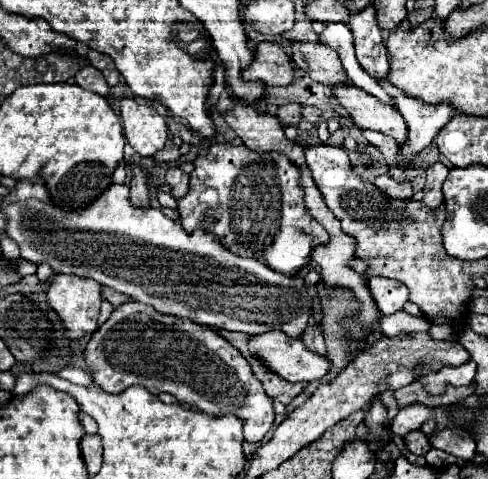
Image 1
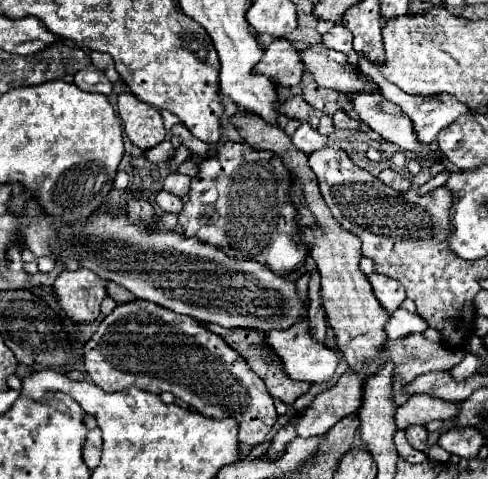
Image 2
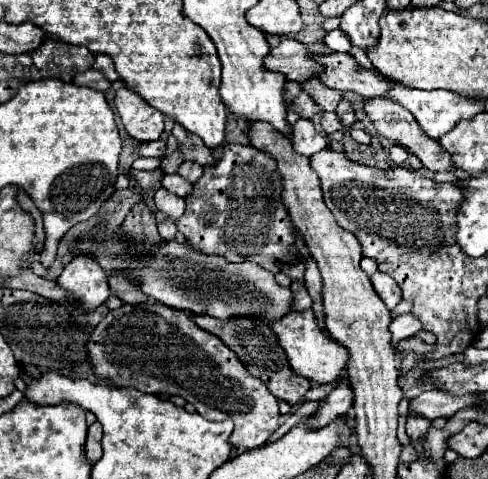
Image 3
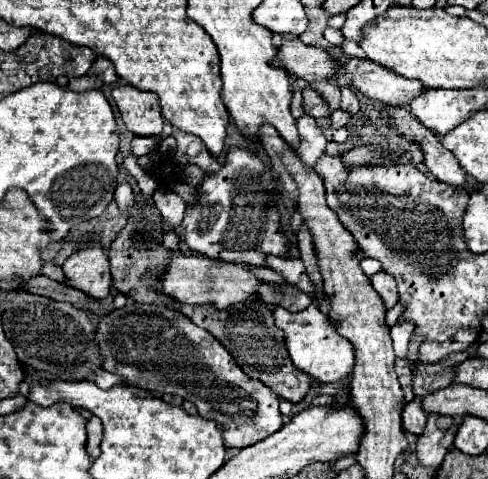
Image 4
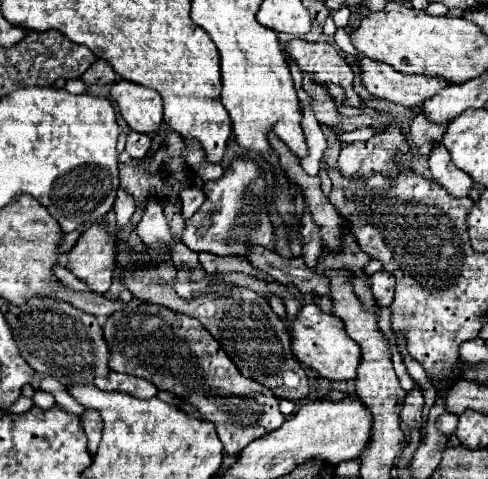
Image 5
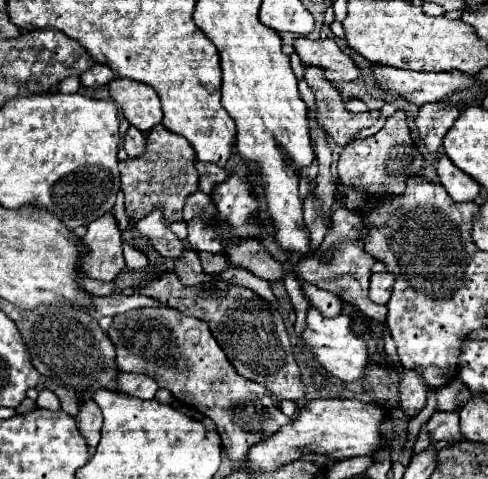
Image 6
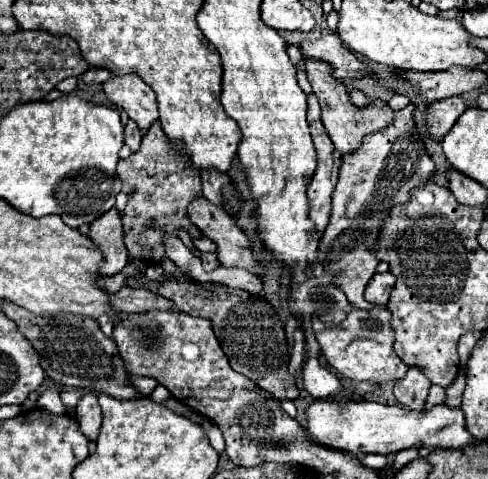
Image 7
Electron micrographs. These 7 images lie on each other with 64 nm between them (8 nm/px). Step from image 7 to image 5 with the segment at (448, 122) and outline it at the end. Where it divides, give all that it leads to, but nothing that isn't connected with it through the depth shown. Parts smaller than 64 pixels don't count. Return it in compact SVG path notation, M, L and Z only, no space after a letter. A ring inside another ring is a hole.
M418 112L412 122L412 140L418 146L418 152L428 156L434 150L434 146L442 140L446 128L448 128L448 124L444 128L440 128L440 124L432 124L432 122L424 120L424 116L420 116L420 112Z

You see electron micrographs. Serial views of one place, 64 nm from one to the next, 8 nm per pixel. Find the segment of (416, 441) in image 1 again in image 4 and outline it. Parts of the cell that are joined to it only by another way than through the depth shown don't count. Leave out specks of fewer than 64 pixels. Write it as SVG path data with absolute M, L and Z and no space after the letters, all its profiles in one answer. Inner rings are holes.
M414 396L414 400L404 406L402 422L404 422L404 430L406 430L406 432L412 432L412 434L416 434L416 436L422 434L422 430L424 430L424 426L426 426L426 412L422 410L420 396Z

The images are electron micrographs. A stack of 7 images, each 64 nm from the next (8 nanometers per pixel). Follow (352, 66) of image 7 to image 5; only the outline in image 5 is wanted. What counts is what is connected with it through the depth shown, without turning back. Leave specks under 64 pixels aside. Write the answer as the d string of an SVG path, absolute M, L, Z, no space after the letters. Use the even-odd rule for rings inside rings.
M300 38L290 40L288 44L290 56L298 62L302 72L310 72L316 80L316 68L318 68L318 80L320 82L338 82L346 90L346 102L350 106L360 106L360 98L352 90L354 72L352 66L338 54L338 50L328 42L306 42Z

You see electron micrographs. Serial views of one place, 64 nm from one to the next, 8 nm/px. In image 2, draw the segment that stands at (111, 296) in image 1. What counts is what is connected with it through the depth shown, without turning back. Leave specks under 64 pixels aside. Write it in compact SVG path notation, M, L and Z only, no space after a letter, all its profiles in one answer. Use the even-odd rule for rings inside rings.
M106 282L106 290L108 290L108 296L112 296L118 304L122 304L122 302L132 302L132 300L136 300L134 296L132 296L132 292L128 292L126 288L120 288L118 284L112 284L112 282Z

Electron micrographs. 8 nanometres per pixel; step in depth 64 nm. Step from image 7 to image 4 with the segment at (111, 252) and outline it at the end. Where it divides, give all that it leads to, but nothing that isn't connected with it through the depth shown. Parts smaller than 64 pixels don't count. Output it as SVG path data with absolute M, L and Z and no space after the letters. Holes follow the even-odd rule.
M88 238L62 266L68 276L68 284L90 294L96 300L108 296L112 286L110 276L110 260L106 250Z

